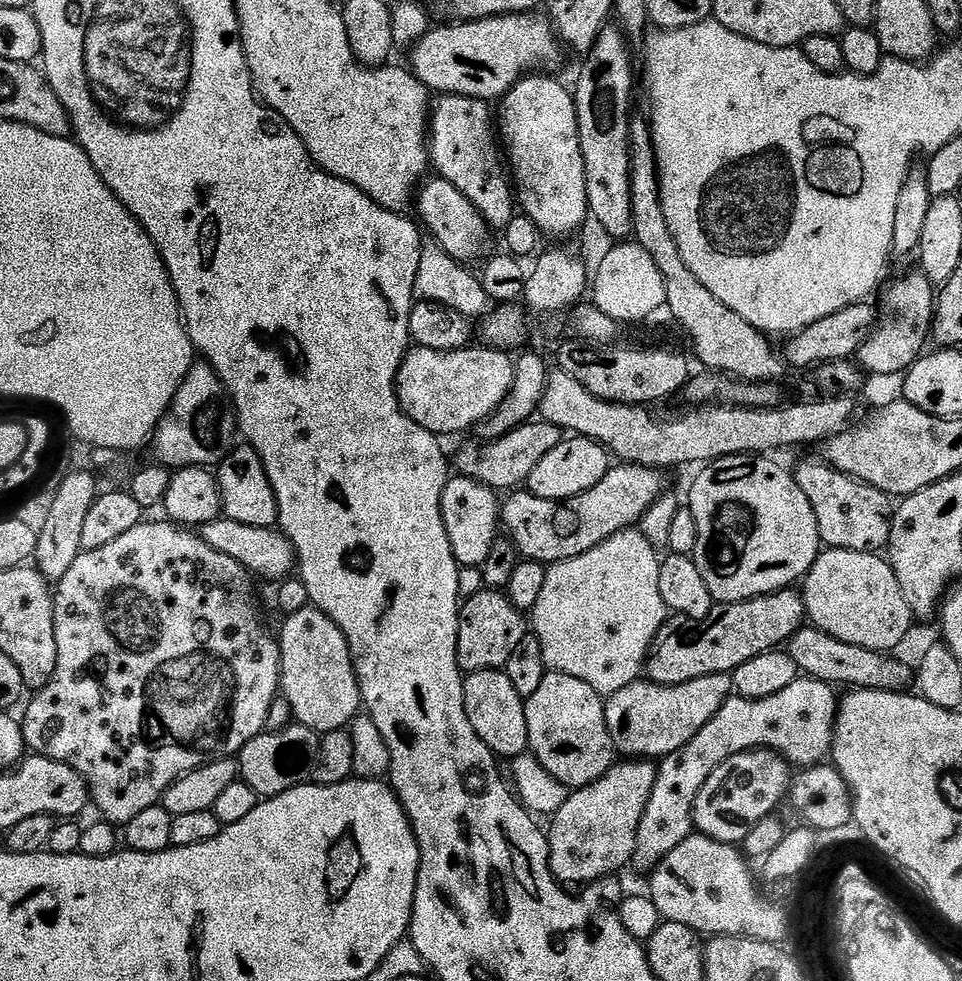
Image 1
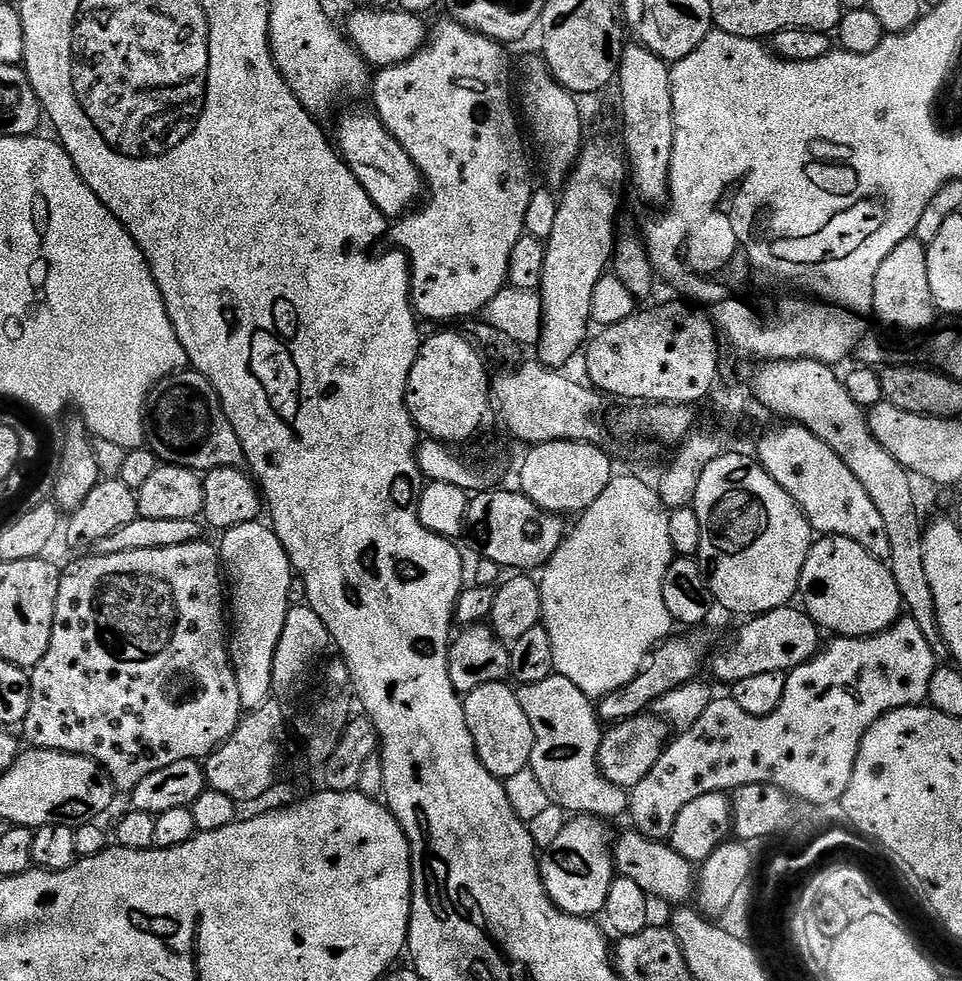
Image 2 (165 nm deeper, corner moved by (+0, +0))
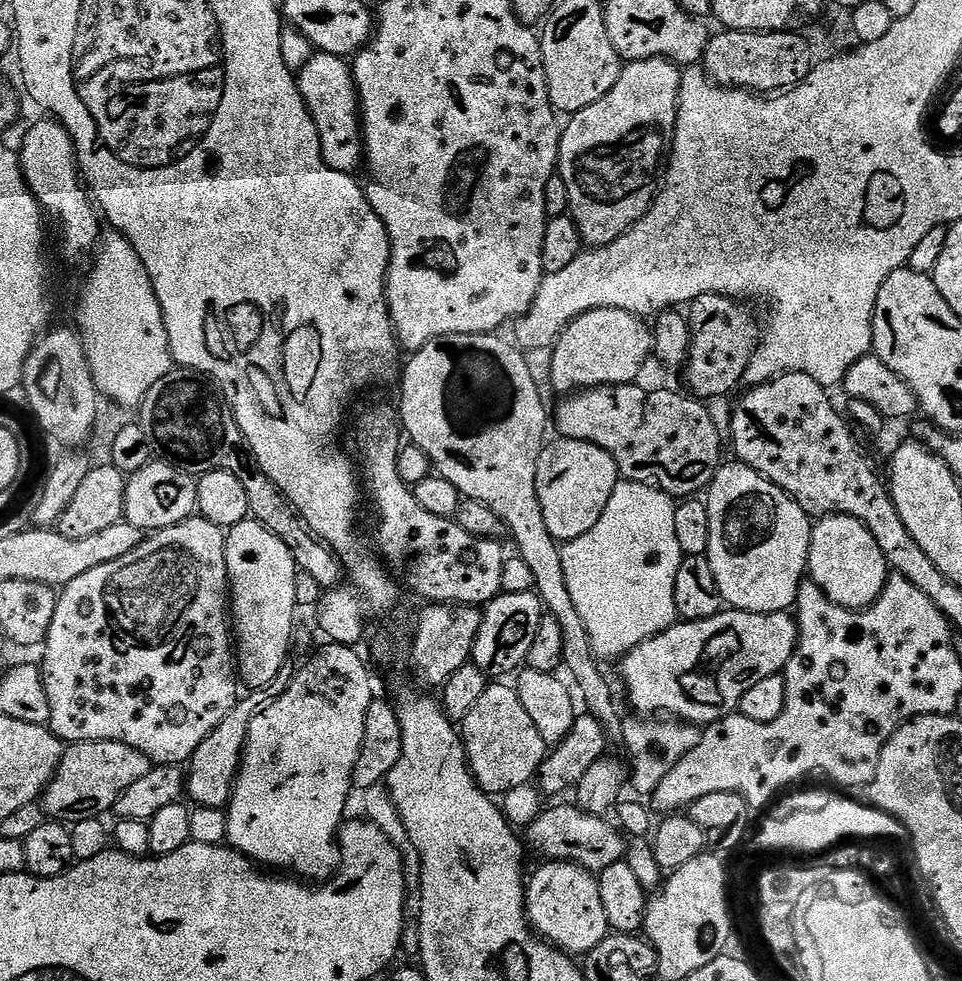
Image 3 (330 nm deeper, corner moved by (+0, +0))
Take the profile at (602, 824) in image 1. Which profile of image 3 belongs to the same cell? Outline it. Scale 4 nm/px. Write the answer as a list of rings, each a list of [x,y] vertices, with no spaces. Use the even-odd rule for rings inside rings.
[[[544,862],[541,865],[526,884],[524,906],[528,923],[552,947],[576,958],[583,957],[610,934],[597,877],[576,864]]]

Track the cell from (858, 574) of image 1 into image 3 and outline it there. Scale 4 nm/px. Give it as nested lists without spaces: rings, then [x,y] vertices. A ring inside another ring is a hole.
[[[826,516],[817,519],[812,526],[807,575],[823,590],[830,602],[843,608],[859,610],[870,607],[880,597],[882,590],[888,585],[890,569],[878,542],[874,542],[874,534],[870,534],[870,530],[866,530],[866,526],[858,522],[858,518]]]

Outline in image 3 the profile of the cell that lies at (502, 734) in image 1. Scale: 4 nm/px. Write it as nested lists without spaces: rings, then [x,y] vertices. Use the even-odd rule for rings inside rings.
[[[504,682],[493,683],[486,694],[474,702],[474,710],[470,710],[468,717],[462,721],[462,739],[464,752],[468,755],[468,769],[476,785],[489,794],[503,794],[514,790],[514,786],[529,783],[539,773],[540,764],[546,755],[546,745],[542,734],[538,734],[538,726],[534,726],[534,718],[526,714],[526,706],[522,706],[515,687],[508,685],[507,688]]]

